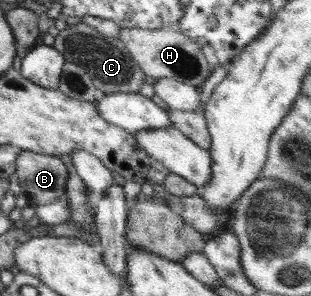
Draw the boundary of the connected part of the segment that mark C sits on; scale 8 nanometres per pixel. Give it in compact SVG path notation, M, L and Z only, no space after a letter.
M80 22L60 30L54 39L52 46L62 54L66 62L82 66L91 74L92 83L100 95L138 92L145 83L146 74L140 69L119 37L102 35L93 27Z

